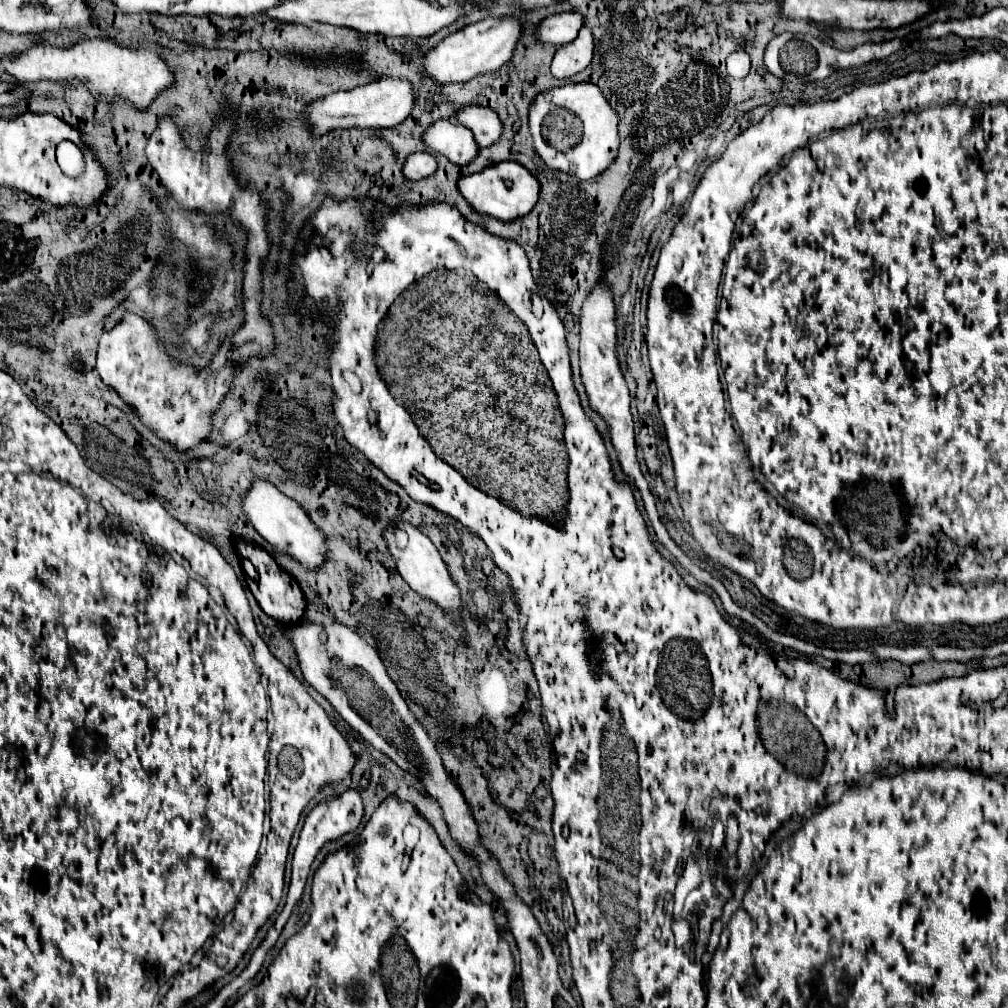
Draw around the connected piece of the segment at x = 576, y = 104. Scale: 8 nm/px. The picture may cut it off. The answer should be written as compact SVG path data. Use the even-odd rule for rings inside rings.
M566 84L558 88L544 90L536 94L534 102L530 104L530 114L528 114L528 124L530 124L530 134L534 138L534 148L542 162L552 168L560 170L572 176L578 176L580 180L590 180L598 174L602 174L612 160L616 158L618 152L618 116L602 96L600 88L596 84ZM554 110L568 110L568 114L576 116L580 120L580 130L582 134L574 140L574 146L564 146L568 150L558 150L558 146L550 146L544 136L542 136L542 124L546 116Z

